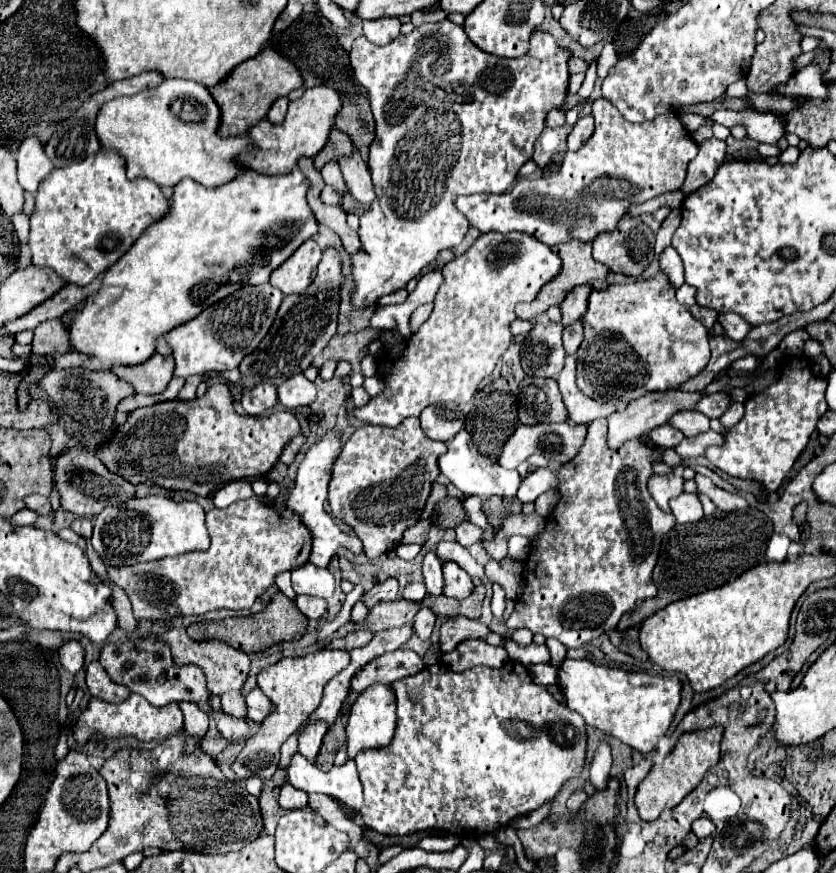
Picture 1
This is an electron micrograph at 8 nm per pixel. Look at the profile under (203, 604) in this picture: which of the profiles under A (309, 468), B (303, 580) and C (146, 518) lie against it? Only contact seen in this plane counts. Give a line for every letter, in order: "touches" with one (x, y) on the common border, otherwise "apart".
A: touches (310, 534)
B: touches (299, 565)
C: touches (173, 555)

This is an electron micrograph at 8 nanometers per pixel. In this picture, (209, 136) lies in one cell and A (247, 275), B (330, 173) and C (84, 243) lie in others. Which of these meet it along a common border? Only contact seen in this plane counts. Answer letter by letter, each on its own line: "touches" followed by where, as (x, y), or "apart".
A: touches (205, 185)
B: apart
C: touches (125, 168)

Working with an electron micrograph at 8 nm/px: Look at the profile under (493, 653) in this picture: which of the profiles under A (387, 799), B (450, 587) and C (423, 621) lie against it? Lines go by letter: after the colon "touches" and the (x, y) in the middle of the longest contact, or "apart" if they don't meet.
A: touches (473, 667)
B: apart
C: apart

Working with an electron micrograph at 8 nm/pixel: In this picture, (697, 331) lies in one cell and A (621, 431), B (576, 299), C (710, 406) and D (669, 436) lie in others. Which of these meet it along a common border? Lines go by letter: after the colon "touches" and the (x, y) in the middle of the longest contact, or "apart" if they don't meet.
A: touches (649, 393)
B: touches (587, 304)
C: apart
D: apart

